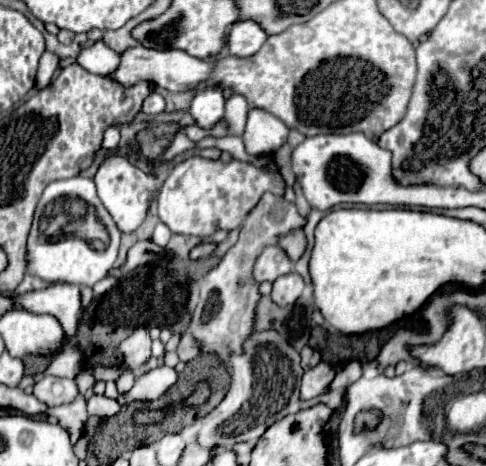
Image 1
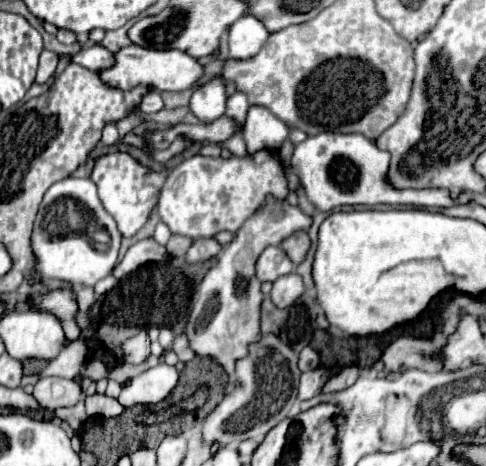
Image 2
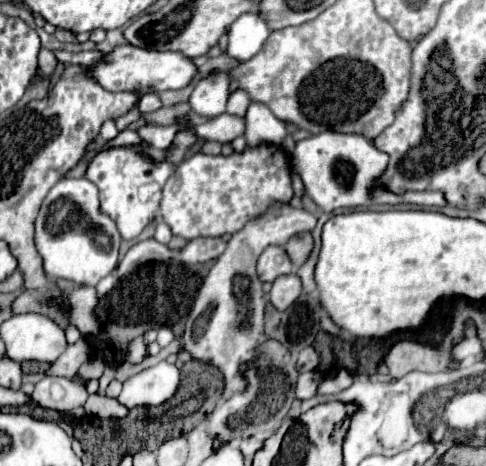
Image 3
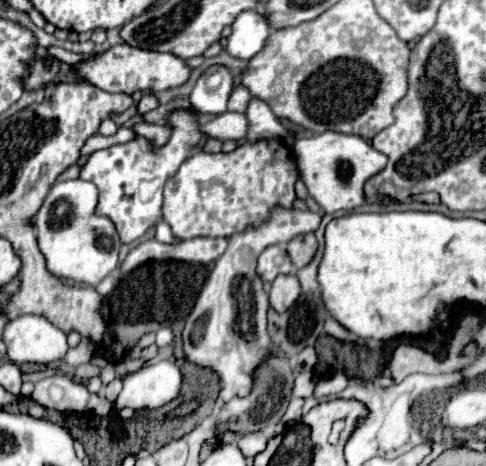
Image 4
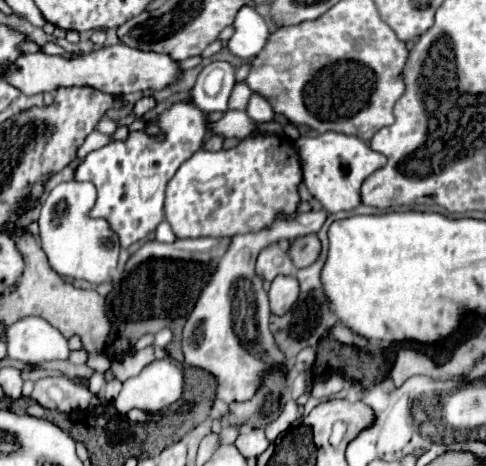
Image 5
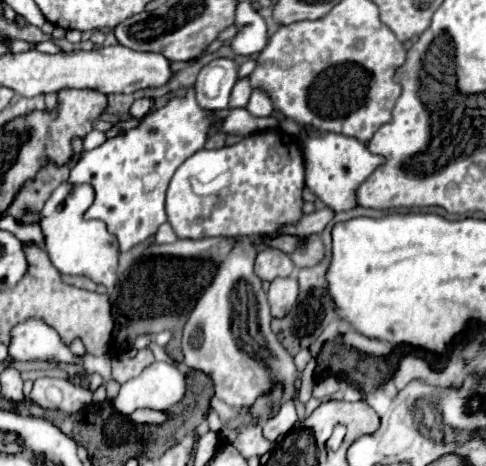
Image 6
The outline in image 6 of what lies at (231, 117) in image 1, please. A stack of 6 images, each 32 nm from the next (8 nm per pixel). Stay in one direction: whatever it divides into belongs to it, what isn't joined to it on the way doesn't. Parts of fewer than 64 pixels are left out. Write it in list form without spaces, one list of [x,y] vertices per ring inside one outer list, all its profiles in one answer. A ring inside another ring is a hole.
[[[242,78],[236,82],[236,86],[232,88],[232,94],[230,94],[230,108],[246,108],[248,104],[248,98],[252,94],[252,86],[248,82],[248,78]]]

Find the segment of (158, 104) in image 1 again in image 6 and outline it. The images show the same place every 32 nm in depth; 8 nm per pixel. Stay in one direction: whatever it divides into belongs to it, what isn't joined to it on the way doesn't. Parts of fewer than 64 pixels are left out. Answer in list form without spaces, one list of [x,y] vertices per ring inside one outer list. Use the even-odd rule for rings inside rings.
[[[140,98],[140,100],[136,100],[136,102],[132,104],[130,114],[132,114],[134,118],[144,118],[152,106],[154,106],[154,100],[152,100],[152,98]]]

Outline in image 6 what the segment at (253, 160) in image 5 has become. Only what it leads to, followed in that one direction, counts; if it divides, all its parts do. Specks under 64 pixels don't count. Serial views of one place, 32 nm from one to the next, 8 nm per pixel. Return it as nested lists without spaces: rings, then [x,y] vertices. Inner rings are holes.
[[[258,130],[246,138],[242,138],[238,144],[234,146],[224,146],[220,150],[198,150],[194,152],[186,162],[182,162],[182,166],[176,170],[176,174],[170,180],[168,192],[166,192],[166,216],[170,226],[174,228],[178,238],[190,238],[190,240],[200,240],[200,238],[208,238],[208,236],[250,236],[250,234],[262,234],[262,232],[274,232],[278,226],[282,224],[296,224],[302,216],[302,188],[304,188],[304,160],[302,160],[302,150],[300,146],[292,146],[292,140],[280,132],[280,130]]]

